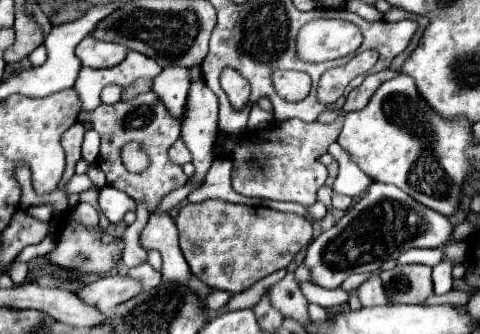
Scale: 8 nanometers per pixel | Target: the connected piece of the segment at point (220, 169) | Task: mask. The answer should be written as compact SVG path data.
M215 159L211 169L209 169L209 175L205 177L205 183L197 191L189 193L189 197L187 197L187 201L191 201L191 203L199 203L199 201L207 201L207 199L223 199L223 201L252 207L260 203L256 198L237 195L233 191L233 187L231 187L231 167L229 167L229 163L225 163L225 159Z

